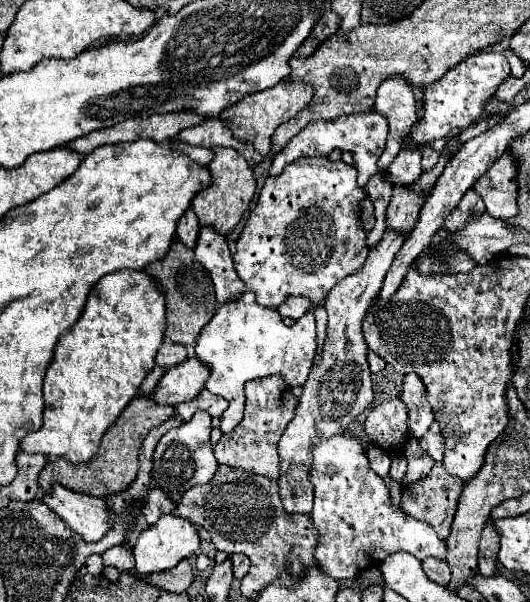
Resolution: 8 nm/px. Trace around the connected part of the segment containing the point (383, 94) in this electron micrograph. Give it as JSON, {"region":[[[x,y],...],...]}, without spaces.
{"region":[[[392,76],[384,80],[378,88],[376,104],[374,108],[388,118],[390,134],[386,140],[386,148],[378,160],[378,166],[382,170],[388,170],[392,160],[398,156],[402,148],[404,136],[410,132],[410,128],[416,124],[416,96],[412,84],[404,80],[404,76]]]}

